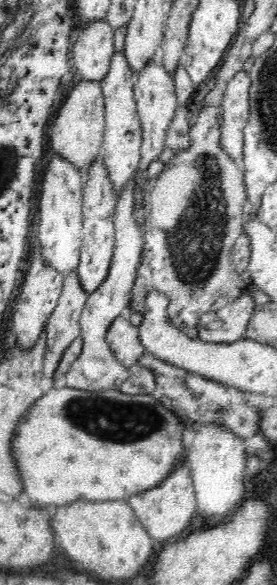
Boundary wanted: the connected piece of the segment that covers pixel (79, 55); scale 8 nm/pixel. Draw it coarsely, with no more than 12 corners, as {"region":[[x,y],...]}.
{"region":[[105,18],[78,24],[72,61],[102,82],[110,70],[114,29]]}

